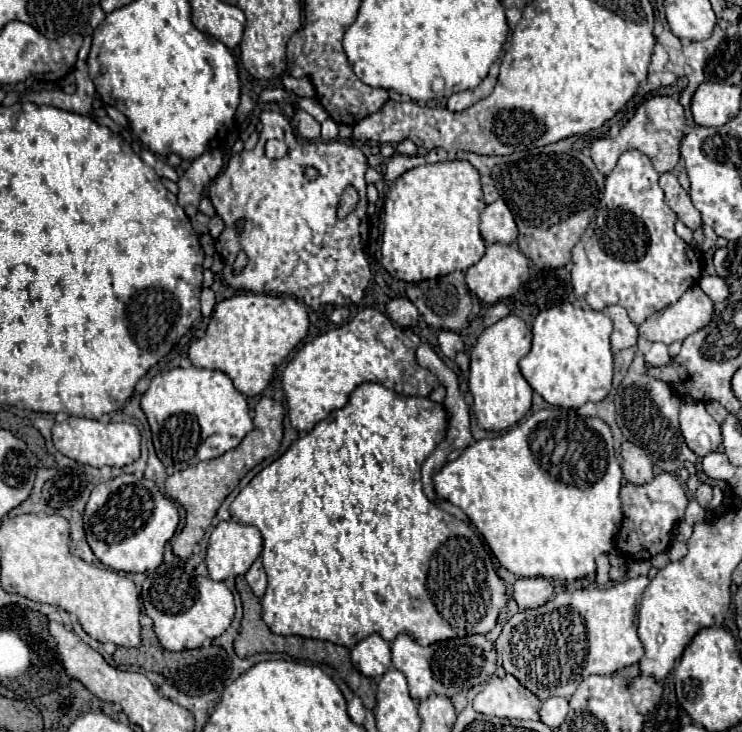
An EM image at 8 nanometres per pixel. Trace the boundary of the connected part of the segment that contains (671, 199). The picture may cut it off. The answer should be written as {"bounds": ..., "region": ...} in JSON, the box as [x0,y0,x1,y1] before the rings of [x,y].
{"bounds":[659,173,701,229],"region":[[[663,173],[659,177],[659,185],[665,193],[665,201],[667,205],[677,213],[677,217],[689,227],[689,229],[697,229],[701,225],[701,213],[693,207],[689,193],[679,185],[677,177],[673,173]]]}

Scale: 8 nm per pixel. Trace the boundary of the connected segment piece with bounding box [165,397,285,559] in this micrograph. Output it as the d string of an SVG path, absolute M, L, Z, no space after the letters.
M263 397L255 407L255 419L253 419L255 429L249 435L245 435L245 439L241 441L239 447L223 453L221 457L187 467L185 471L177 471L167 479L167 483L165 483L167 495L173 501L179 501L187 511L187 521L185 521L183 531L179 535L175 535L171 541L173 553L177 557L187 559L193 553L193 547L203 539L203 535L205 535L207 527L211 525L219 505L237 487L237 483L247 475L247 471L251 471L263 459L271 457L279 451L281 437L283 437L283 415L285 415L285 411L283 411L281 403L277 403L271 397Z

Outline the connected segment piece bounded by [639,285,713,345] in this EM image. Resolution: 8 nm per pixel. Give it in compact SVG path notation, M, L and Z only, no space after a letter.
M693 285L675 305L667 307L665 311L653 313L645 323L639 325L639 335L647 341L661 341L665 345L671 345L673 341L683 341L691 333L703 329L713 317L713 301L699 289L699 285Z

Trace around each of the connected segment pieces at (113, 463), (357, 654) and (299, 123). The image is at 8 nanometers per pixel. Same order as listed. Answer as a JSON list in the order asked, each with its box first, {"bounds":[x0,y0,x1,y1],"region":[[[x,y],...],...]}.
[{"bounds":[53,417,139,467],"region":[[[67,417],[63,423],[55,423],[53,427],[53,443],[55,447],[83,463],[83,465],[91,465],[91,467],[123,467],[129,465],[133,461],[139,459],[139,429],[131,423],[99,423],[97,419],[87,419],[87,417]]]},{"bounds":[351,633,391,679],"region":[[[373,633],[351,649],[351,661],[365,677],[377,679],[391,667],[391,647],[381,635]]]},{"bounds":[293,109,321,141],"region":[[[299,109],[299,111],[293,115],[293,123],[295,123],[295,127],[297,127],[297,131],[299,131],[299,135],[301,135],[303,139],[307,139],[307,141],[319,139],[321,125],[319,125],[319,121],[315,121],[309,113],[305,113],[305,111]]]}]

